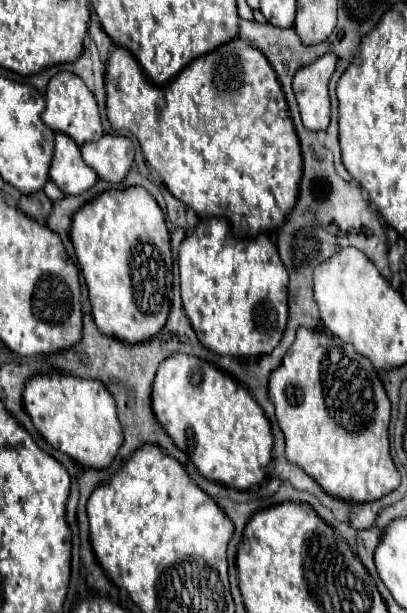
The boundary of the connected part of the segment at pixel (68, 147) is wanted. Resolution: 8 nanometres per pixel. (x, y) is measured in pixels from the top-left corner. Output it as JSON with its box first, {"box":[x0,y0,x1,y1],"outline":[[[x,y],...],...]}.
{"box":[50,132,98,196],"outline":[[[60,132],[56,134],[50,178],[64,194],[70,196],[78,196],[90,190],[98,180],[96,172],[82,160],[78,144],[74,144],[70,136],[62,136]]]}

